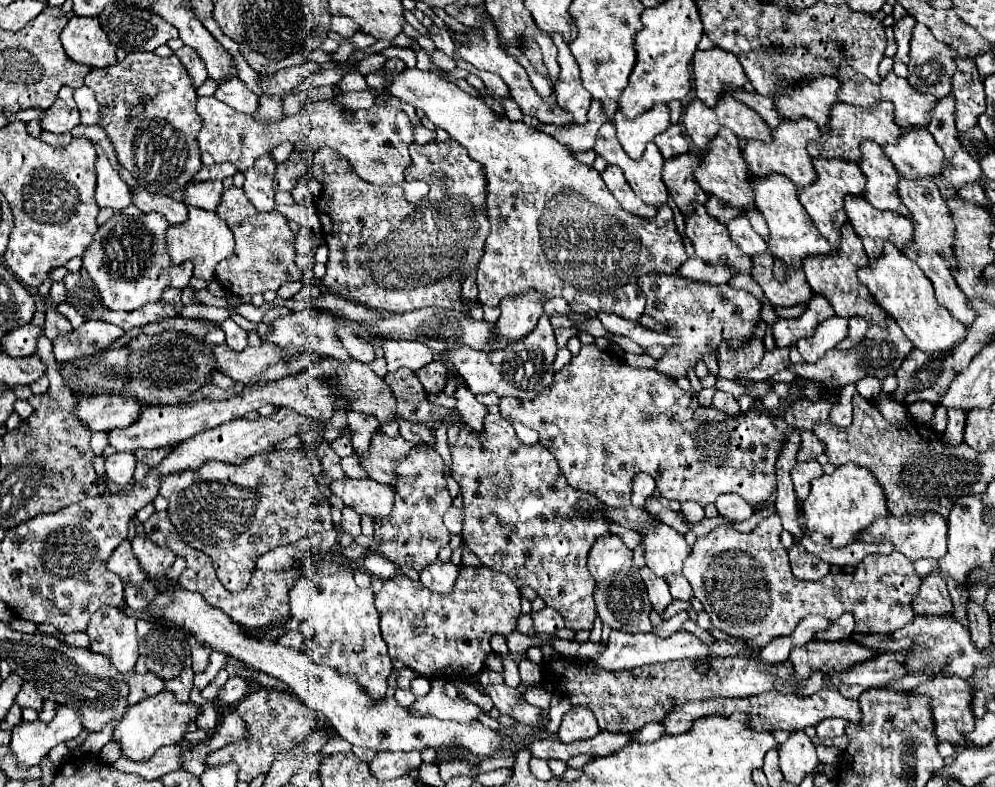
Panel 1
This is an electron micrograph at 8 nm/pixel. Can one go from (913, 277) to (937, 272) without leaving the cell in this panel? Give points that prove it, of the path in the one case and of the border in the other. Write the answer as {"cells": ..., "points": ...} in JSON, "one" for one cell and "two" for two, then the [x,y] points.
{"cells":"two","points":[[903,250],[904,255],[913,262],[916,262],[917,266],[928,276],[929,282],[932,282],[937,302],[940,302],[941,306],[949,310]]}

